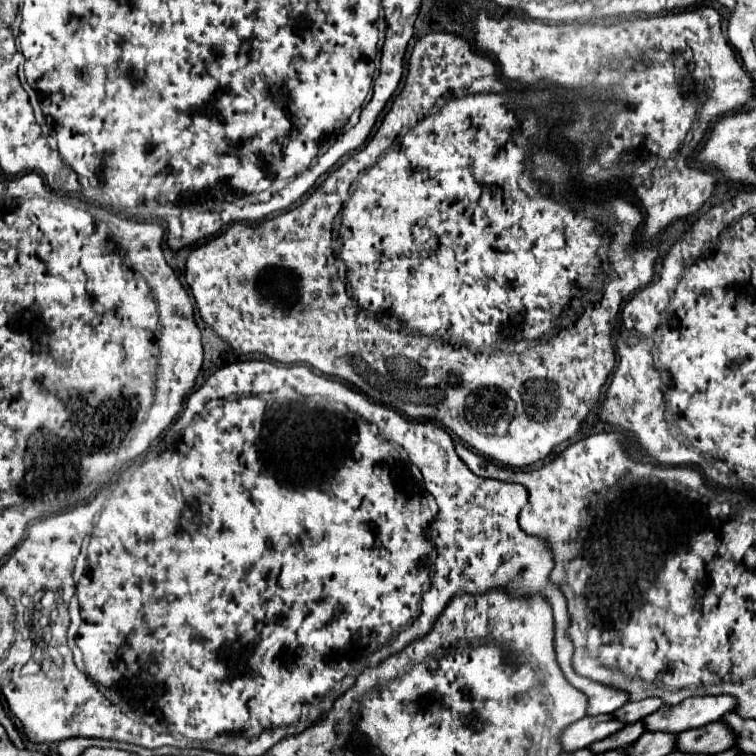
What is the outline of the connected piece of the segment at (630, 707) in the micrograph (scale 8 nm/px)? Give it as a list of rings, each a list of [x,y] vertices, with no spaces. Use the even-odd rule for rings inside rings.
[[[658,697],[652,699],[644,699],[638,703],[626,703],[624,707],[620,707],[618,711],[614,711],[616,719],[622,719],[624,723],[634,723],[634,721],[642,721],[646,715],[650,715],[652,711],[656,711],[662,705],[662,701]]]

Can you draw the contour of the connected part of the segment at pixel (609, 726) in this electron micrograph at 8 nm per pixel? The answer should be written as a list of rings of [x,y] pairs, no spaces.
[[[596,715],[596,717],[584,717],[582,721],[572,723],[562,731],[558,737],[558,743],[562,751],[578,751],[584,747],[590,747],[594,741],[600,741],[618,729],[622,729],[624,723],[616,721],[612,715]]]

